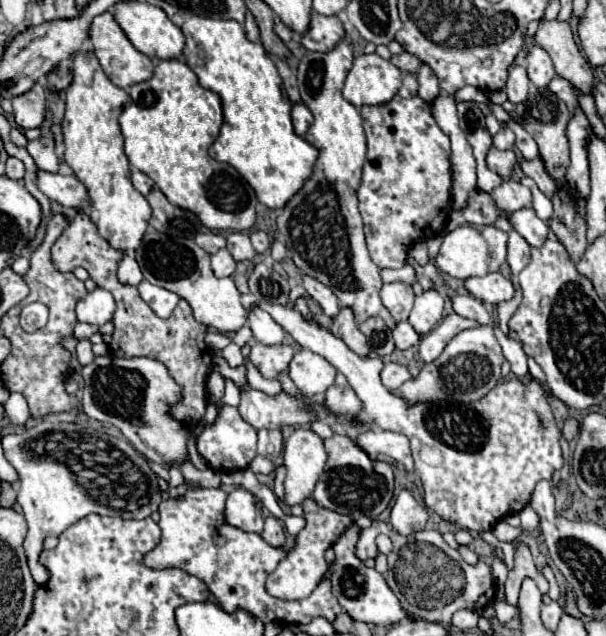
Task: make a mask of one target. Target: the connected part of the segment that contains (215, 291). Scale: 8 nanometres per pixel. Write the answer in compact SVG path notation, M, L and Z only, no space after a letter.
M149 227L141 247L137 249L137 263L141 265L143 277L149 283L165 287L187 299L193 309L193 317L205 327L211 327L219 333L235 333L245 325L247 311L239 301L241 293L237 291L233 279L215 277L209 265L209 253L205 253L193 239L169 237Z

